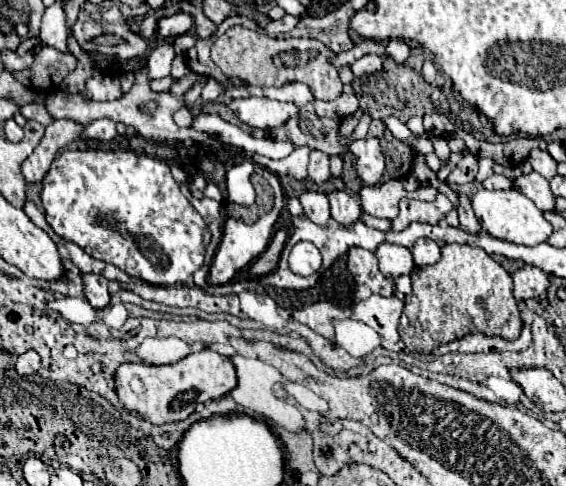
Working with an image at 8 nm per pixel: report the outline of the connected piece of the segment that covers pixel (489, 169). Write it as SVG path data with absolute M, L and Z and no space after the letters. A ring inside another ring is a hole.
M483 158L483 160L479 160L479 172L477 172L477 176L473 178L473 182L483 182L485 178L489 178L491 174L493 174L493 166L495 166L495 162L491 160L491 158Z

